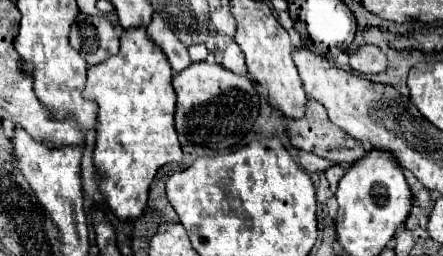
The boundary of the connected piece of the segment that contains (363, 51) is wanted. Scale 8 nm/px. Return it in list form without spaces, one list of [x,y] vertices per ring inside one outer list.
[[[364,44],[350,54],[350,68],[360,74],[378,74],[386,70],[386,56],[378,46]]]

